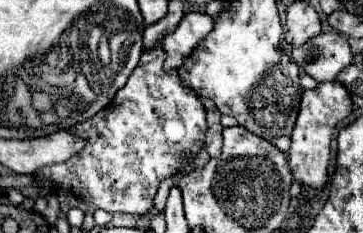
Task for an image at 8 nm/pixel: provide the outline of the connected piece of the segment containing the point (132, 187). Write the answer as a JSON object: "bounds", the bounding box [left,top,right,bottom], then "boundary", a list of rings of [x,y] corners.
{"bounds":[34,48,208,216],"boundary":[[[162,48],[144,50],[140,64],[134,68],[134,74],[130,74],[130,82],[126,82],[126,86],[118,90],[114,102],[104,112],[96,114],[94,118],[74,128],[74,134],[86,142],[84,148],[62,164],[46,166],[44,170],[34,172],[34,178],[50,180],[56,184],[58,190],[72,192],[72,194],[58,194],[60,208],[64,210],[64,214],[70,208],[80,208],[84,212],[94,212],[100,208],[106,212],[142,216],[152,210],[160,182],[176,174],[182,174],[184,166],[194,162],[194,156],[204,146],[204,136],[208,130],[206,110],[196,92],[182,86],[178,74],[166,74],[162,70],[164,58],[166,52]]]}

